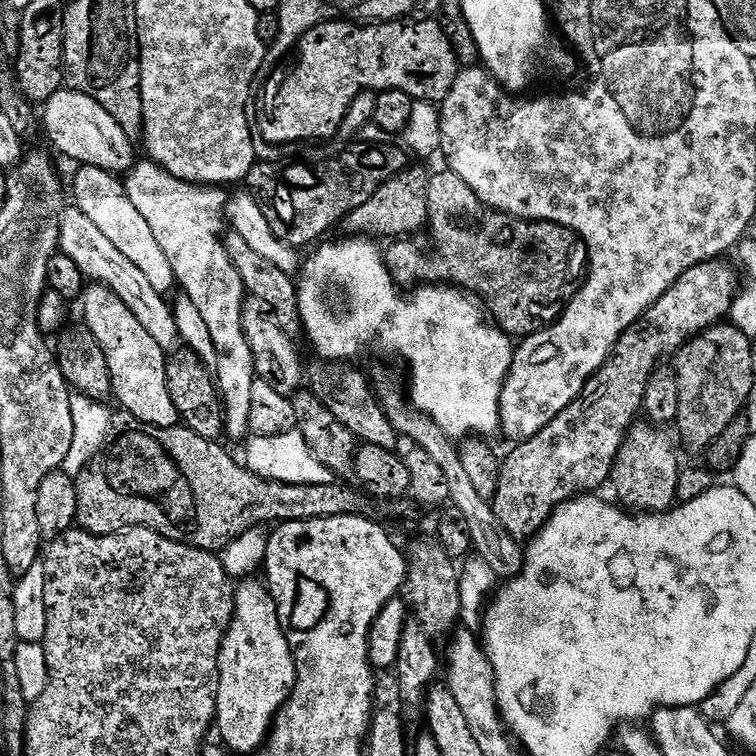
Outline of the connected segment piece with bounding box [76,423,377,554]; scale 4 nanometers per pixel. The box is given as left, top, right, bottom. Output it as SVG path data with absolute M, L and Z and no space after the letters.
M137 423L136 428L128 428L120 437L111 441L110 447L99 458L92 460L86 471L78 480L78 510L76 518L79 527L86 532L93 532L96 536L114 536L123 530L130 528L150 528L161 532L162 535L170 537L172 540L178 540L185 544L192 545L193 548L202 548L205 552L213 554L219 553L225 549L228 544L242 534L246 534L252 529L259 529L271 520L283 522L286 520L313 520L314 518L338 518L339 516L367 516L375 517L377 501L373 499L367 491L359 492L356 488L347 488L344 482L335 482L328 485L292 485L283 484L280 481L264 480L256 476L248 467L238 459L232 460L232 456L223 448L223 443L202 438L197 432L192 431L187 426L177 426L175 428L155 428L152 424Z

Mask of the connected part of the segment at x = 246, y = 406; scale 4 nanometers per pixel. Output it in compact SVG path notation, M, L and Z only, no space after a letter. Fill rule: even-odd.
M137 163L127 173L128 197L134 202L134 206L138 206L142 218L150 222L150 230L154 230L154 238L158 238L162 250L166 250L179 285L182 288L184 286L187 298L196 304L202 318L209 324L210 334L219 352L218 386L224 401L226 432L229 437L232 435L234 439L243 441L250 432L254 405L254 359L246 335L246 308L240 305L240 299L246 296L246 289L239 279L234 278L224 284L224 292L220 292L224 300L220 300L220 296L212 300L212 292L216 292L220 284L204 280L204 276L208 276L208 272L216 272L216 268L227 274L234 272L231 258L224 260L227 249L216 248L216 232L222 236L226 232L226 220L223 215L220 217L220 211L223 213L229 207L229 193L220 186L191 184L186 180L179 180L159 164L147 163ZM204 288L208 288L208 304L204 304Z

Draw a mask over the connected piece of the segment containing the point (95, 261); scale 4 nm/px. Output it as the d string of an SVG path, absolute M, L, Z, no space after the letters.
M75 209L73 214L74 220L65 221L61 225L61 253L71 258L89 281L103 284L118 294L154 340L166 352L172 352L177 344L179 346L182 338L171 303L165 301L167 300L165 295L154 287L150 278L138 266L135 266L130 258L126 258L122 250L118 250L114 242L106 237L106 234L91 218L79 209Z

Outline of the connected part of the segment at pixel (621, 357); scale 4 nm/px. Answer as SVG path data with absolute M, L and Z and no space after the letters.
M724 258L708 260L686 270L686 274L682 274L682 278L678 278L678 282L674 282L674 286L648 308L644 319L624 334L615 352L608 357L608 363L596 373L594 383L584 395L562 410L562 414L558 414L558 418L554 418L554 422L547 424L534 438L517 443L517 448L508 457L503 457L494 507L513 538L519 542L527 541L547 524L561 504L575 500L577 496L595 493L603 484L605 487L611 481L616 456L628 439L630 429L637 423L636 415L645 407L649 385L662 362L667 361L664 359L671 352L679 353L700 333L721 323L731 313L741 288L735 270L726 261Z

